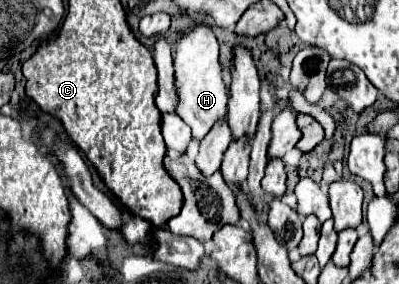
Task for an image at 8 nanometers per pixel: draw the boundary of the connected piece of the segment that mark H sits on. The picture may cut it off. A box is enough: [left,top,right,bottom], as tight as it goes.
[173,22,227,140]

